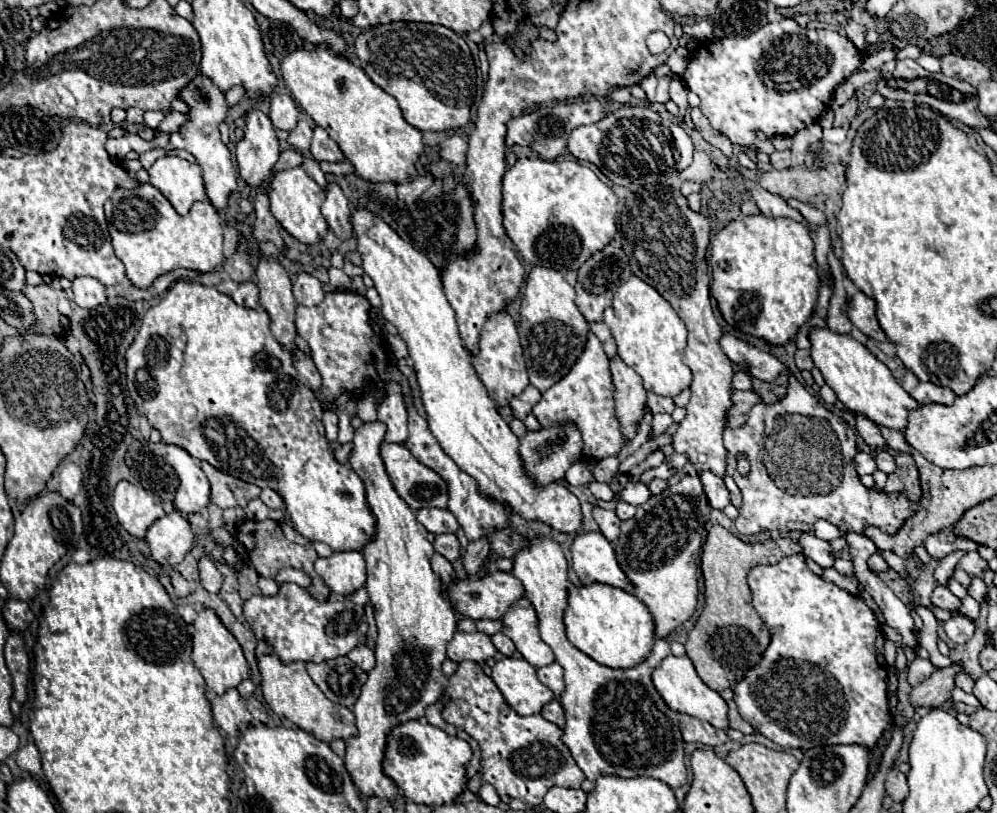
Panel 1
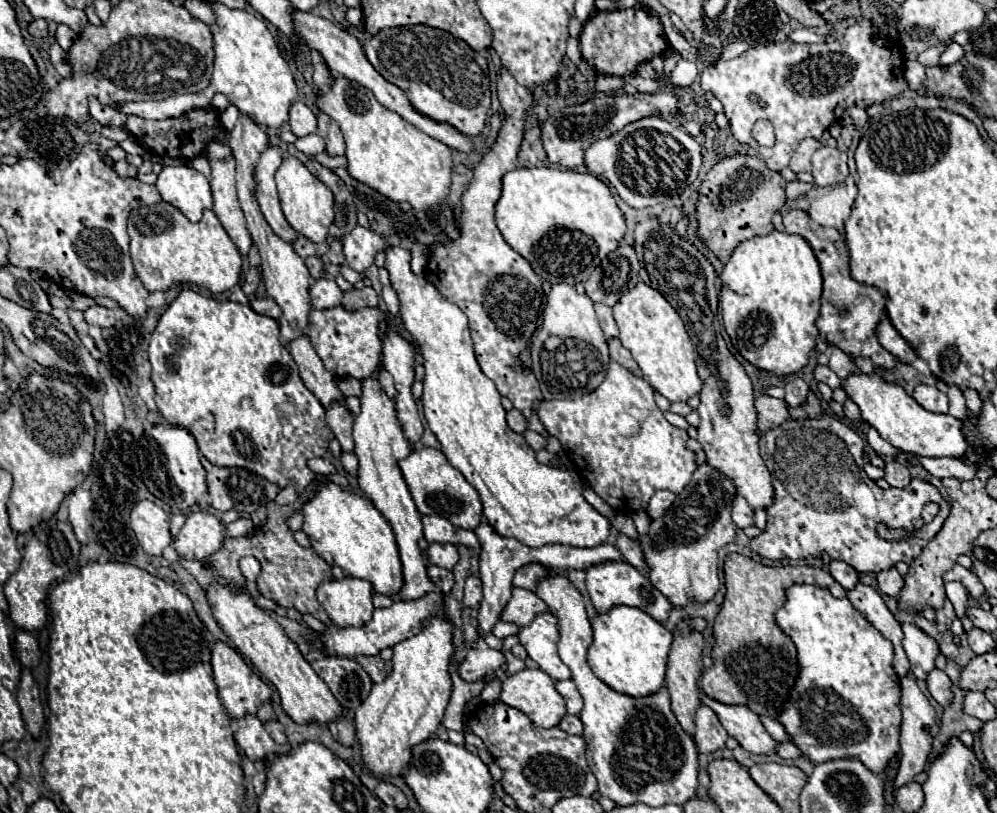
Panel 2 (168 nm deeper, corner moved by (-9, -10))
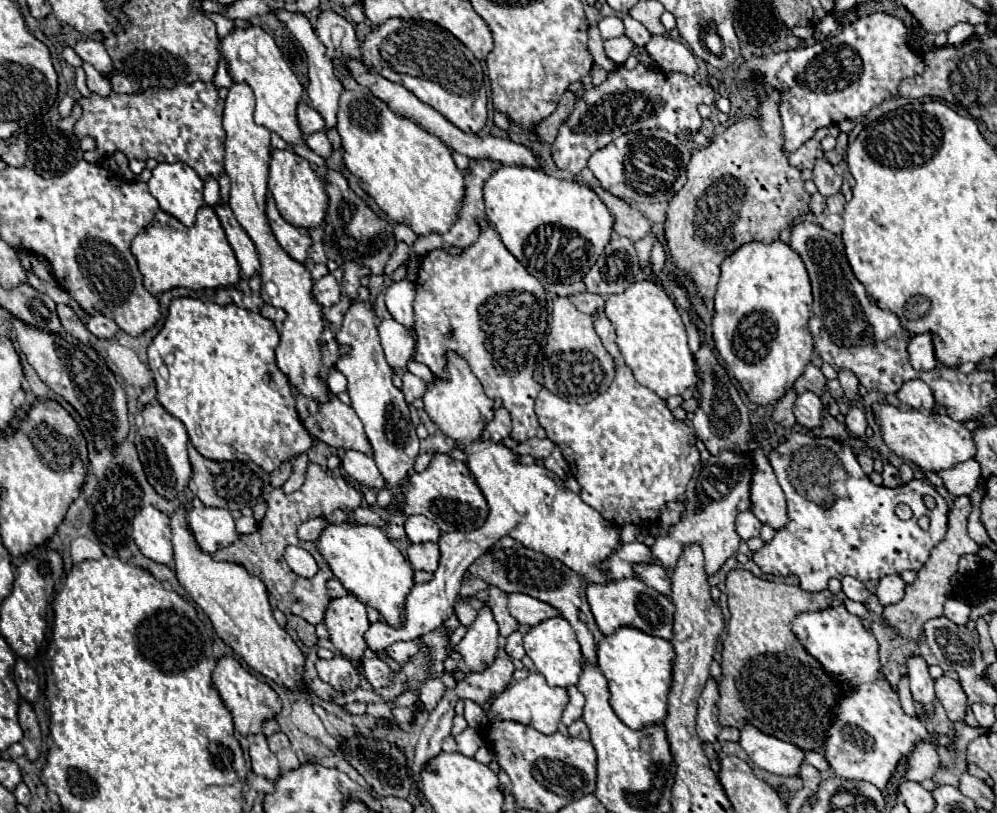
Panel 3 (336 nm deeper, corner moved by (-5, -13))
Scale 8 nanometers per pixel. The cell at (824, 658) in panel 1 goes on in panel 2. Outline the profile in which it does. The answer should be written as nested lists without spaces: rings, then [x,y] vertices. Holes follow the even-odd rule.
[[[794,585],[786,589],[786,603],[776,613],[776,623],[794,641],[800,663],[798,683],[778,717],[792,737],[792,743],[812,763],[858,759],[872,773],[882,775],[888,761],[900,749],[900,681],[892,669],[892,643],[880,635],[846,597],[836,599],[828,589],[814,585]]]

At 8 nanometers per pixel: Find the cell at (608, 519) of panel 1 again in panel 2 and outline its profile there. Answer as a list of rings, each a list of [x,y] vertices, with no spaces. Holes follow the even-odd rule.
[[[626,535],[618,537],[618,549],[624,557],[626,563],[630,563],[632,567],[636,567],[638,571],[646,571],[648,565],[644,565],[644,553],[640,553],[640,545],[632,539],[628,539]]]

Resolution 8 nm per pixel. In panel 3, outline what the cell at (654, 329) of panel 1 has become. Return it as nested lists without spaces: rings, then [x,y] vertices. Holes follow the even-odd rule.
[[[652,280],[634,282],[622,294],[614,294],[606,300],[604,308],[608,320],[616,328],[616,344],[624,362],[632,368],[634,378],[656,392],[662,400],[680,396],[686,388],[694,388],[698,382],[694,370],[694,358],[688,348],[684,322],[666,296],[666,292]]]

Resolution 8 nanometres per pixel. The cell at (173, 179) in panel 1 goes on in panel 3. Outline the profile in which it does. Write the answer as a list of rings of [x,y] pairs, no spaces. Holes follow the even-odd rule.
[[[158,164],[148,180],[150,194],[158,200],[160,208],[184,226],[192,226],[196,210],[206,206],[202,198],[202,178],[186,164]]]

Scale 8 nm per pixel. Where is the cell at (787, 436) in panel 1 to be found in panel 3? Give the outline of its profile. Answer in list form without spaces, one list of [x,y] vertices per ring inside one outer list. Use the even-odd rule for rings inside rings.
[[[792,432],[792,434],[788,434],[788,436],[770,452],[768,460],[770,460],[770,466],[774,468],[774,474],[776,474],[776,478],[778,478],[778,484],[782,486],[782,490],[784,490],[784,494],[786,494],[786,502],[788,502],[788,524],[786,524],[784,528],[776,530],[776,532],[774,532],[774,538],[772,538],[770,542],[766,542],[758,552],[754,552],[752,560],[754,560],[754,562],[760,566],[760,570],[766,572],[766,574],[780,574],[780,576],[796,574],[796,576],[800,578],[800,586],[802,586],[806,592],[826,590],[830,578],[838,578],[838,580],[840,580],[842,576],[854,576],[856,580],[864,582],[864,580],[880,580],[880,578],[890,576],[890,574],[900,574],[902,570],[920,570],[922,564],[928,560],[930,550],[932,550],[932,548],[944,538],[944,534],[946,534],[948,504],[946,504],[946,500],[936,492],[936,488],[934,488],[930,482],[926,482],[926,480],[916,480],[916,478],[914,478],[912,482],[902,484],[902,486],[898,486],[898,488],[878,488],[878,486],[874,486],[874,484],[870,482],[870,478],[862,472],[862,468],[860,468],[860,464],[858,464],[858,460],[856,460],[856,454],[852,452],[852,448],[850,448],[848,444],[840,444],[840,442],[834,440],[834,438],[814,438],[814,436],[808,436],[808,434]],[[924,494],[934,496],[934,500],[936,500],[936,508],[934,508],[934,510],[928,510],[928,508],[924,506],[924,502],[922,502],[922,496],[924,496]],[[900,502],[908,504],[908,506],[912,508],[912,512],[914,512],[914,516],[912,516],[910,520],[906,520],[906,522],[902,522],[902,520],[894,514],[894,508],[896,508]],[[922,516],[928,516],[928,518],[930,518],[928,530],[922,530],[922,528],[918,526],[918,520],[920,520]]]

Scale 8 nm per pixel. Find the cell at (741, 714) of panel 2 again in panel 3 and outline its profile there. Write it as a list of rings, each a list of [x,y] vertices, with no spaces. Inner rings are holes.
[[[744,724],[740,728],[738,744],[758,768],[780,776],[798,776],[798,768],[804,760],[804,754],[794,744],[768,736],[754,724]]]

